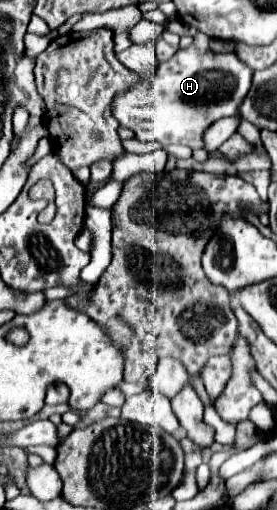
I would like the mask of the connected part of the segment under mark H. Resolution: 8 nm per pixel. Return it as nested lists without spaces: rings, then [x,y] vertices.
[[[197,34],[193,44],[185,50],[177,50],[173,58],[161,62],[157,74],[151,78],[141,78],[139,84],[113,102],[113,114],[121,126],[127,126],[135,132],[135,138],[149,142],[155,140],[159,144],[185,144],[189,148],[203,148],[203,134],[205,130],[219,118],[237,114],[245,94],[251,88],[253,70],[243,64],[235,54],[217,54],[209,48],[209,38],[205,34]]]

